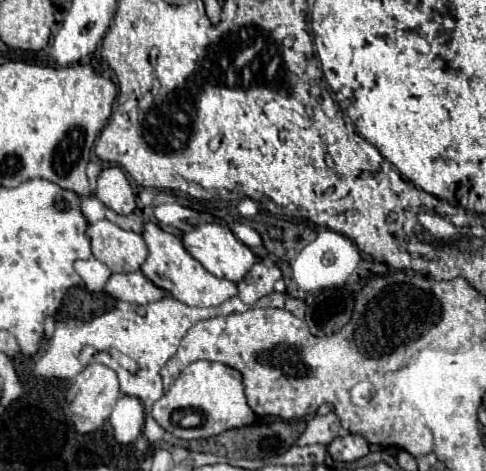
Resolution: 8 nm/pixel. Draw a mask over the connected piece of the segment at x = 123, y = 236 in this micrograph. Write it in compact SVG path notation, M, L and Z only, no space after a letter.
M100 220L88 226L92 240L92 254L96 260L106 264L112 272L138 272L148 256L142 236L126 232L110 220Z

